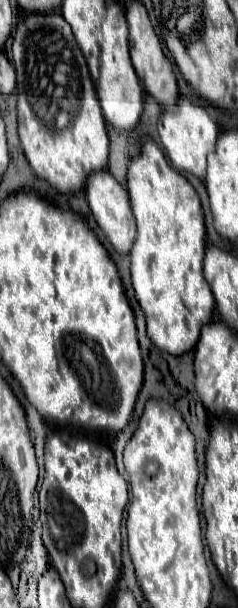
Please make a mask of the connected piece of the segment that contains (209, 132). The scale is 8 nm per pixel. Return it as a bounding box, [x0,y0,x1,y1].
[159,99,219,179]

